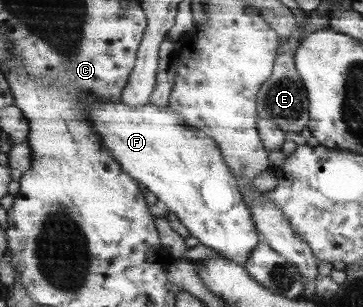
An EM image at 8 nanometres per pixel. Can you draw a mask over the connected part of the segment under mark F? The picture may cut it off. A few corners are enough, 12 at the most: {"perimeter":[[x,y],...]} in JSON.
{"perimeter":[[92,95],[122,170],[244,266],[261,233],[218,142]]}

